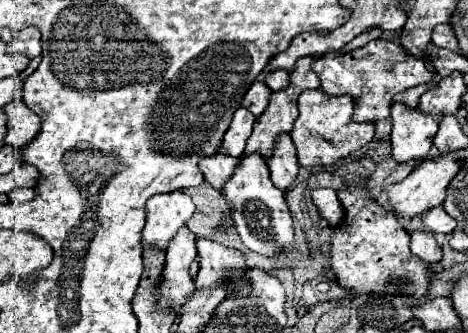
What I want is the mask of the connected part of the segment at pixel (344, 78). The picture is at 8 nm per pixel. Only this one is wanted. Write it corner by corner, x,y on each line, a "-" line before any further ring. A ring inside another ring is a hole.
376,39
350,53
326,53
312,63
312,71
320,77
322,91
330,97
348,95
354,101
354,123
378,123
388,117
388,109
396,93
402,93
420,83
428,83
432,73
424,67
424,61
404,51
400,45

